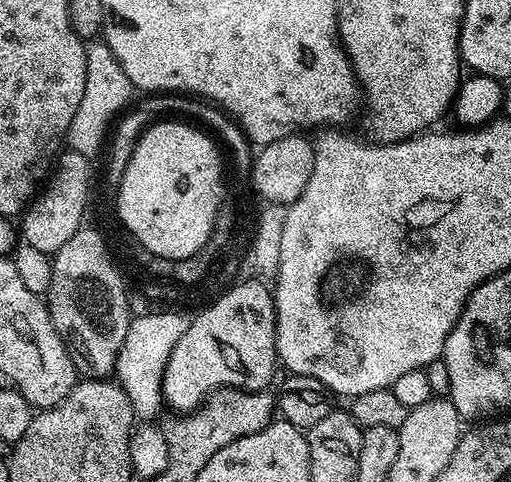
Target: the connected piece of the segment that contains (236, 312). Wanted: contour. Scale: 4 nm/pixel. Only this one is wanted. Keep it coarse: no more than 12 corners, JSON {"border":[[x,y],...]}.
{"border":[[229,288],[175,342],[161,395],[177,414],[219,388],[268,389],[273,293]]}

